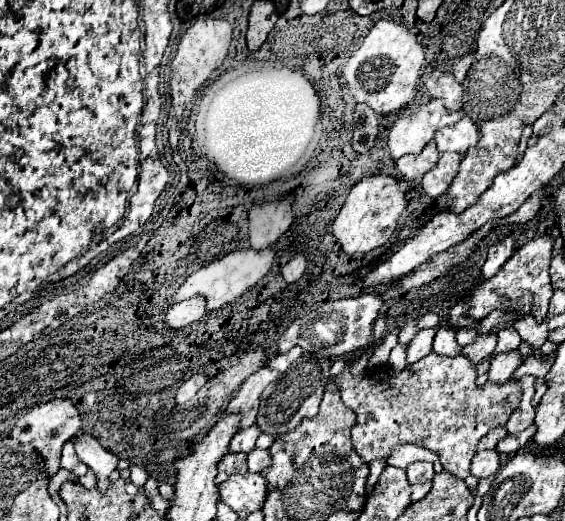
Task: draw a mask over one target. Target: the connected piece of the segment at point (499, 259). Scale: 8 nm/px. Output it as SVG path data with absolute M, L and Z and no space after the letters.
M506 237L506 239L494 243L490 247L490 251L488 251L488 259L486 259L484 267L482 267L482 275L486 279L494 277L498 273L498 269L512 257L512 253L514 253L514 241L512 241L512 237Z

